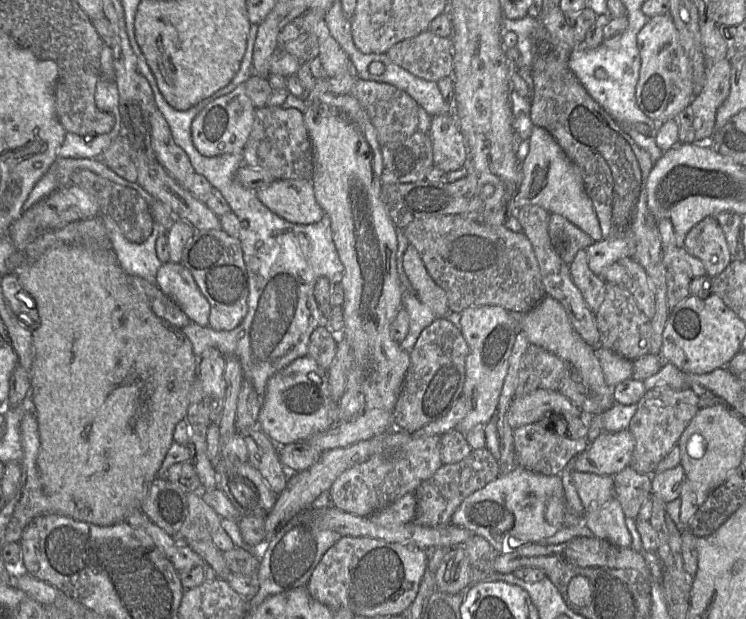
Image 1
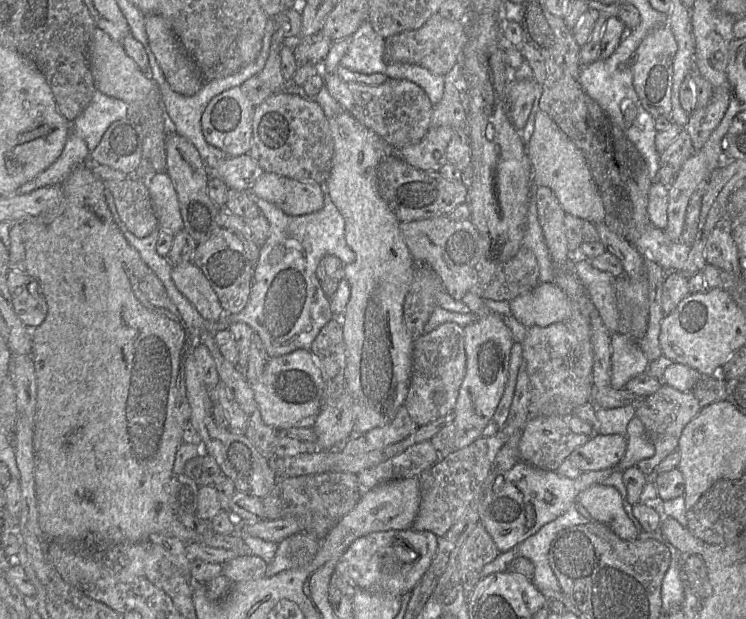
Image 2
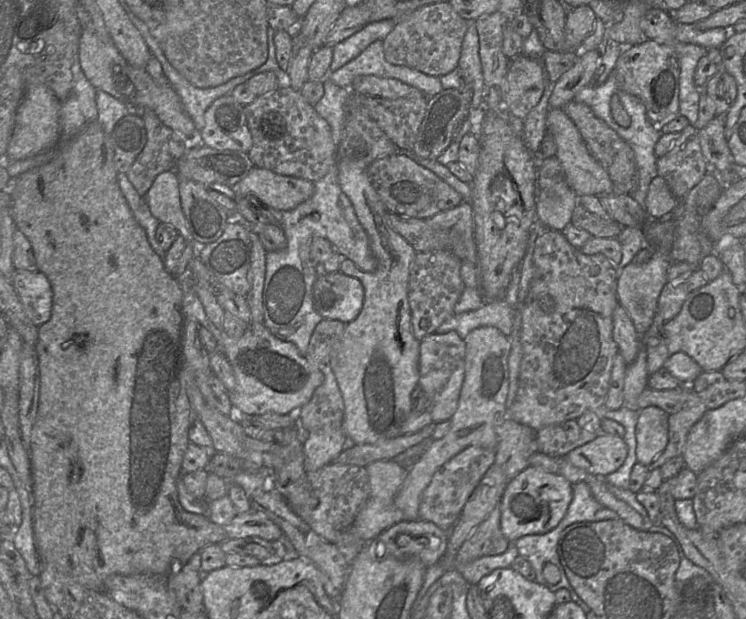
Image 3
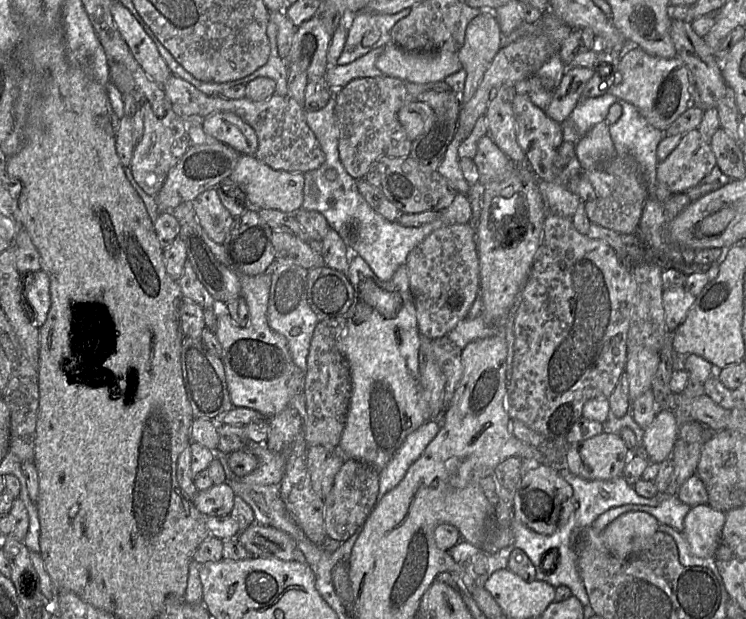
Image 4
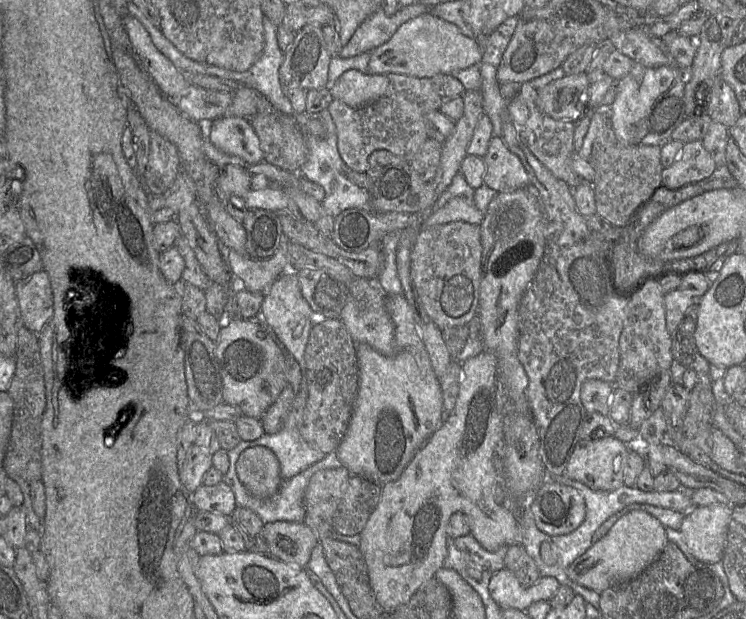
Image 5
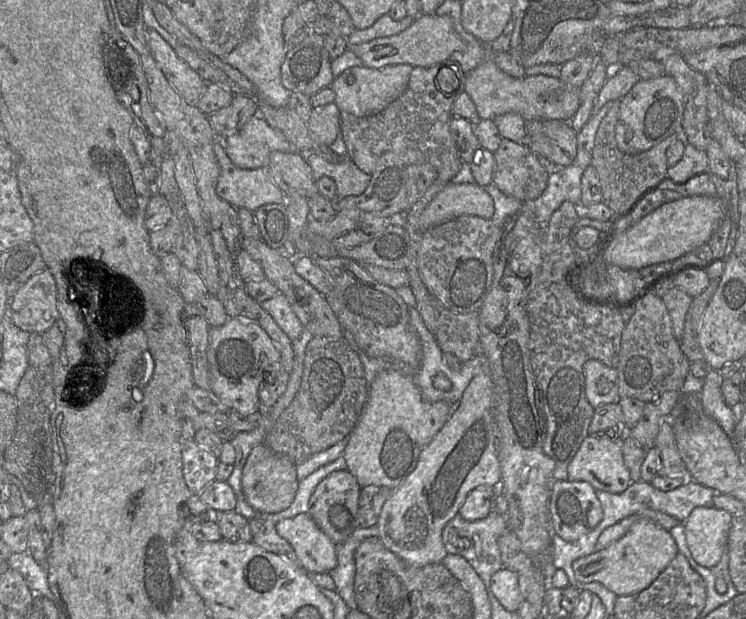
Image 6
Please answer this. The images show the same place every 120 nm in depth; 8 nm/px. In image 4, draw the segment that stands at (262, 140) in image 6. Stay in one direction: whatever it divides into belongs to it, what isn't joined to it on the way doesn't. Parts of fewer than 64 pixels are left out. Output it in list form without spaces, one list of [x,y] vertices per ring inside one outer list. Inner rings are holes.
[[[232,112],[213,113],[203,120],[204,131],[241,155],[254,156],[258,148],[255,130]]]

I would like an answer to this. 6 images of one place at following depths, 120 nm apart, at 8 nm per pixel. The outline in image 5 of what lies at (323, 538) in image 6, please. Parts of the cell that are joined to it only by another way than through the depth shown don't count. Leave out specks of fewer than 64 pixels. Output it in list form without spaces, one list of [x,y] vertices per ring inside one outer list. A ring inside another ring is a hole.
[[[276,521],[264,524],[263,537],[269,547],[270,556],[302,568],[307,567],[312,550],[318,545],[314,532],[304,522]]]

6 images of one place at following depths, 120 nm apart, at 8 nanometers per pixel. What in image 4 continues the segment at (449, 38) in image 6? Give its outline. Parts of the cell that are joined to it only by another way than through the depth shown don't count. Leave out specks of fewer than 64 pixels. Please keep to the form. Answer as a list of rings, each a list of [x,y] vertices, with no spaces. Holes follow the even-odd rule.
[[[452,38],[440,48],[428,52],[406,51],[393,43],[384,46],[384,50],[376,60],[376,67],[383,75],[399,78],[414,83],[437,82],[462,69],[458,57],[459,47]]]

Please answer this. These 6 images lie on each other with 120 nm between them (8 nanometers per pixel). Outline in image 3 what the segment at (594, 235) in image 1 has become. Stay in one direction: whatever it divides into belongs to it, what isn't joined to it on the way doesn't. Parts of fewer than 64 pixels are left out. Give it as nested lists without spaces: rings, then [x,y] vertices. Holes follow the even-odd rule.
[[[562,108],[549,109],[546,117],[546,124],[547,124],[547,133],[553,136],[556,144],[555,156],[558,158],[564,169],[566,181],[570,186],[570,188],[579,197],[582,195],[600,196],[612,193],[612,182],[607,171],[589,153],[579,130],[575,126],[574,122],[564,113]]]

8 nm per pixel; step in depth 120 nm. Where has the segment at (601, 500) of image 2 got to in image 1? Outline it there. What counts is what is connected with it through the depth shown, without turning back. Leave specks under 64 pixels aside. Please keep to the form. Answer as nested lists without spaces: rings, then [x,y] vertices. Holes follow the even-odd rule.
[[[613,497],[608,503],[582,516],[593,536],[619,547],[630,547],[631,535],[620,502]]]

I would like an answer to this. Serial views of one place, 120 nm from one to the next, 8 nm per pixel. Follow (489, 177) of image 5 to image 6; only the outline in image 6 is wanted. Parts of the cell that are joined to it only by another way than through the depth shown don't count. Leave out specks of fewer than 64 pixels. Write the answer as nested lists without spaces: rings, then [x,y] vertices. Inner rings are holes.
[[[503,138],[493,154],[492,183],[503,193],[521,202],[534,201],[543,193],[549,173],[527,144]]]

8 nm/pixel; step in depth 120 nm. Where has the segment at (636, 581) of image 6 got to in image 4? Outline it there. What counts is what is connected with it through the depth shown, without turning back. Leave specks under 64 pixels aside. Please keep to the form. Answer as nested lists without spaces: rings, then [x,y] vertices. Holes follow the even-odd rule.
[[[641,511],[626,512],[602,531],[601,536],[609,551],[620,559],[639,552],[648,539],[658,531],[658,520]]]

